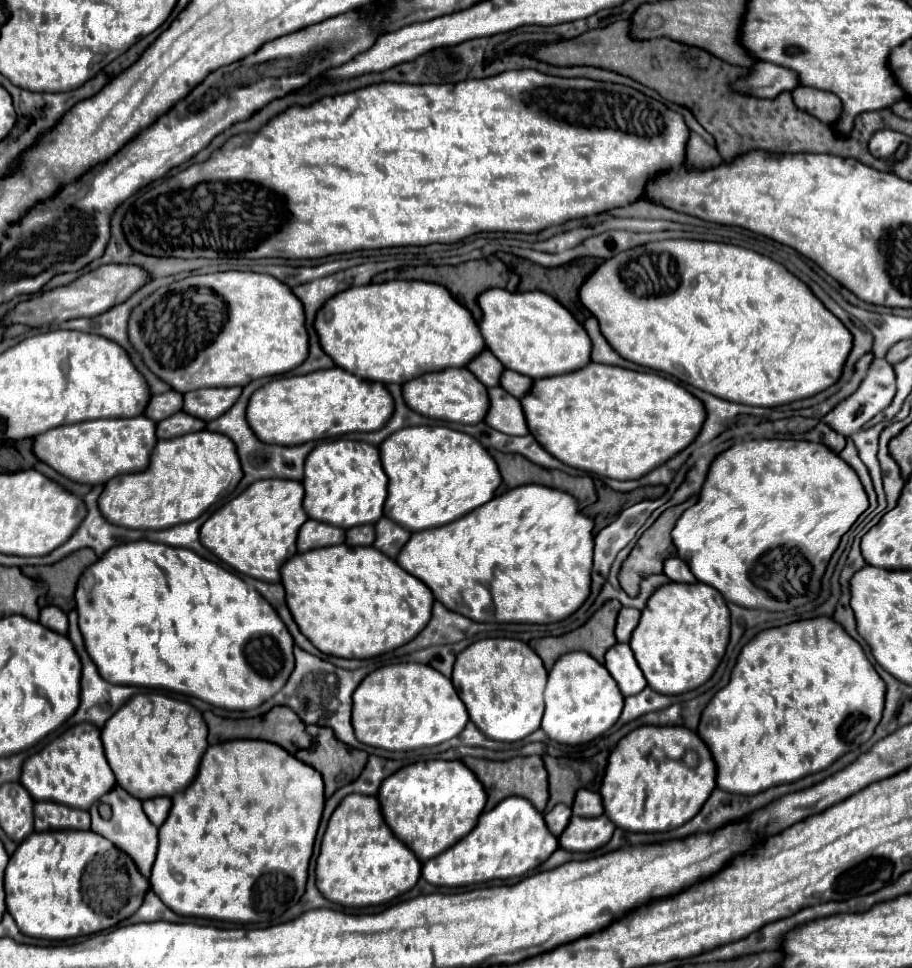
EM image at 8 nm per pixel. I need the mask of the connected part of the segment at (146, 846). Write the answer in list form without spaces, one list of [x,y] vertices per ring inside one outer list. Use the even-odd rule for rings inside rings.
[[[117,785],[115,789],[111,789],[111,793],[105,793],[95,805],[91,805],[89,813],[91,813],[91,831],[107,837],[113,845],[119,845],[119,849],[123,849],[127,855],[135,857],[135,863],[139,865],[139,869],[143,869],[143,873],[147,873],[147,877],[149,877],[149,871],[151,871],[151,865],[153,865],[155,853],[157,853],[157,827],[151,825],[147,815],[143,813],[141,801]],[[101,803],[107,803],[111,807],[111,819],[103,819],[99,815]]]

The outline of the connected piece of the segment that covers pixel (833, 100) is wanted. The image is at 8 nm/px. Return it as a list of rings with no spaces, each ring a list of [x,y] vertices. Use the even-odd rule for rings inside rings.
[[[811,87],[793,89],[793,101],[801,111],[817,117],[821,123],[829,127],[839,121],[841,111],[843,111],[843,103],[839,97],[827,91],[811,89]]]

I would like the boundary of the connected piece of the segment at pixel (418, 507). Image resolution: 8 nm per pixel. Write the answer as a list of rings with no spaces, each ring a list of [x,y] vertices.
[[[417,425],[417,427],[399,429],[379,445],[379,453],[381,453],[383,469],[389,477],[389,495],[383,505],[383,515],[409,531],[447,525],[449,521],[455,521],[467,515],[469,511],[487,503],[501,483],[497,463],[481,447],[481,443],[467,433],[461,433],[449,427]]]

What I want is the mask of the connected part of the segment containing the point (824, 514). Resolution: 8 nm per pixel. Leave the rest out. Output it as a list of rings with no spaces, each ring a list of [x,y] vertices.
[[[761,439],[761,441],[745,441],[745,443],[737,443],[733,447],[729,447],[727,451],[719,453],[717,459],[711,463],[707,479],[703,483],[699,501],[689,507],[679,521],[675,523],[671,537],[673,543],[677,547],[677,553],[683,561],[687,561],[687,565],[691,567],[691,573],[697,577],[697,581],[707,583],[711,587],[715,587],[727,601],[747,607],[747,609],[763,609],[763,611],[785,611],[785,609],[793,609],[799,607],[811,599],[815,599],[819,595],[821,589],[821,577],[825,573],[827,561],[831,559],[833,551],[837,549],[841,537],[849,531],[849,527],[857,521],[857,517],[869,507],[867,501],[867,493],[857,477],[857,473],[837,455],[833,453],[829,447],[825,447],[823,443],[811,443],[811,441],[793,441],[793,439]]]

